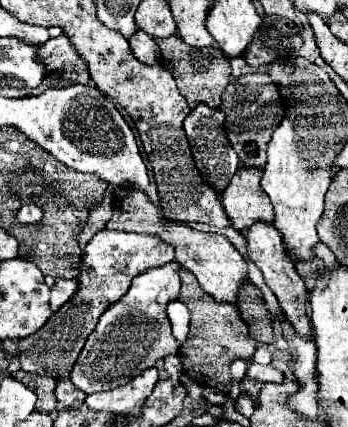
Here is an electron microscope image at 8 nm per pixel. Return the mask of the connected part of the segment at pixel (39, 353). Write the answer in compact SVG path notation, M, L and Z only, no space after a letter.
M100 231L92 237L92 241L86 245L86 253L80 259L82 273L78 277L80 289L78 295L74 295L66 307L56 311L46 327L42 331L36 331L34 335L28 335L26 339L18 341L18 357L22 371L38 373L38 375L50 375L54 379L66 379L76 363L78 353L82 351L86 337L94 331L94 325L98 325L98 319L110 303L116 303L126 295L130 289L130 283L136 275L166 265L174 259L174 247L160 239L158 235L142 235L142 233L126 233L126 231Z

